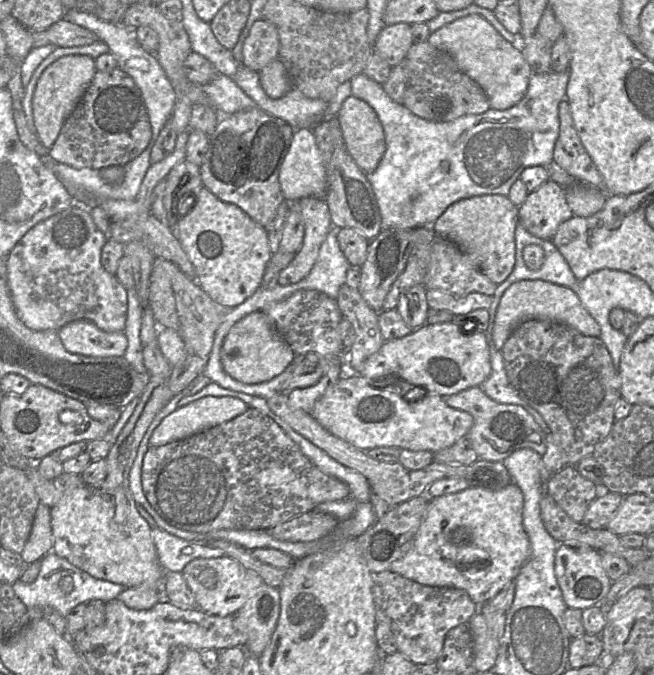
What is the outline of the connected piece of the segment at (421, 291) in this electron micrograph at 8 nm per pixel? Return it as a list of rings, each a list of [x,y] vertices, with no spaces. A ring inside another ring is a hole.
[[[423,285],[409,288],[400,296],[396,310],[412,330],[423,326],[426,323],[429,310],[426,301],[426,288]]]

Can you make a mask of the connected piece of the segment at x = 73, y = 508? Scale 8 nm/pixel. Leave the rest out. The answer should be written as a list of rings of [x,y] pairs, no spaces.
[[[149,377],[139,404],[106,458],[108,466],[106,479],[99,485],[86,485],[67,492],[60,502],[51,508],[53,552],[96,579],[121,584],[126,588],[135,588],[144,582],[160,584],[163,581],[165,571],[158,560],[152,529],[136,509],[136,502],[130,490],[129,475],[141,441],[151,422],[173,397],[168,387],[168,379]]]

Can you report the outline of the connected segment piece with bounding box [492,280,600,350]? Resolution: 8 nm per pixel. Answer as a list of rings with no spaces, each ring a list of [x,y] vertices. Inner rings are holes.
[[[521,280],[513,283],[500,299],[492,332],[494,346],[501,350],[516,327],[528,319],[563,323],[585,336],[599,337],[600,335],[600,326],[571,289],[543,280]]]

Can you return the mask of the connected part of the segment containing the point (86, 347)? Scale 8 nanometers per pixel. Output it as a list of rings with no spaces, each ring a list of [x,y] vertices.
[[[86,320],[70,322],[58,334],[68,352],[89,357],[124,357],[128,346],[125,332],[105,332]]]

